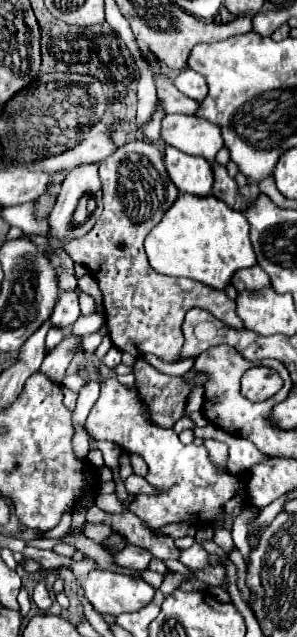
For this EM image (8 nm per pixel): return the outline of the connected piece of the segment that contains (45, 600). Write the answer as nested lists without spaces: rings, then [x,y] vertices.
[[[44,569],[39,583],[36,584],[36,588],[34,588],[34,594],[32,594],[32,600],[36,602],[38,610],[42,610],[42,612],[46,612],[46,610],[52,606],[50,594],[48,594],[48,590],[46,590],[45,586],[45,577],[50,571],[58,571],[58,569]]]

